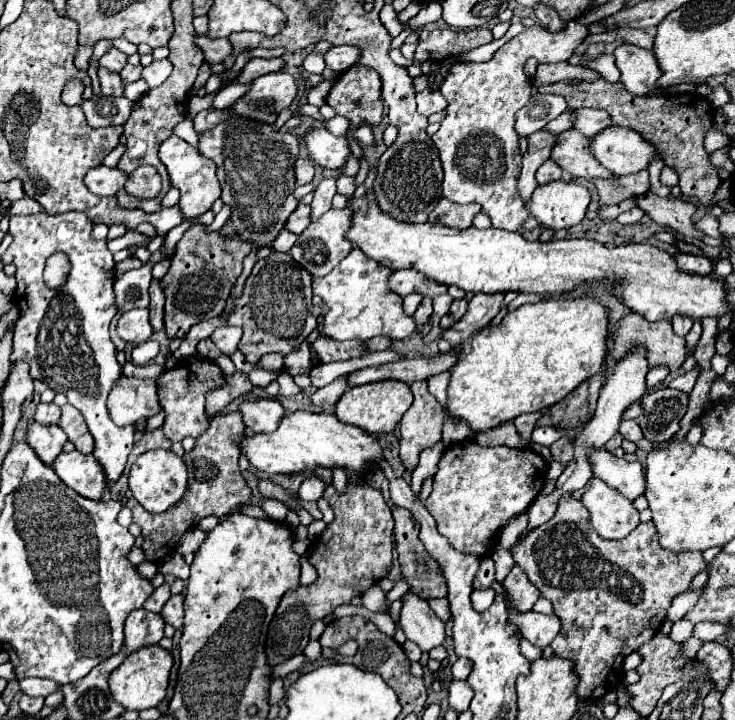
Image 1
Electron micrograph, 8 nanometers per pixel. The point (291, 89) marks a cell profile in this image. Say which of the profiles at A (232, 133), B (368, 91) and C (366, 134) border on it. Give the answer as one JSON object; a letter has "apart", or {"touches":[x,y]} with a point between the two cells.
{"A":{"touches":[251,118]},"B":"apart","C":"apart"}

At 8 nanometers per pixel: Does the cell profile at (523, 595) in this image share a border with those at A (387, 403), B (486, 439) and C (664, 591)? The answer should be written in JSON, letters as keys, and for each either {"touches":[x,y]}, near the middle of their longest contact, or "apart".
{"A":"apart","B":"apart","C":{"touches":[529,579]}}

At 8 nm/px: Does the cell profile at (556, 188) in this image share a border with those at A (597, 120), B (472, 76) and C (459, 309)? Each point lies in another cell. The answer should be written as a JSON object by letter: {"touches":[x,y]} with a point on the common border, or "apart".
{"A":"apart","B":{"touches":[528,209]},"C":"apart"}

